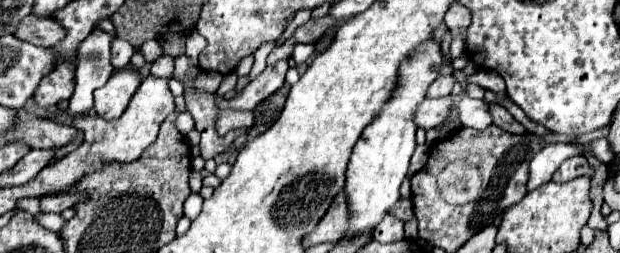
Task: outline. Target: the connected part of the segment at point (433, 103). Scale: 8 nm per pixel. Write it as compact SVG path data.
M441 97L441 99L425 99L417 113L415 113L415 123L423 129L433 129L439 127L451 113L455 101L451 97Z

